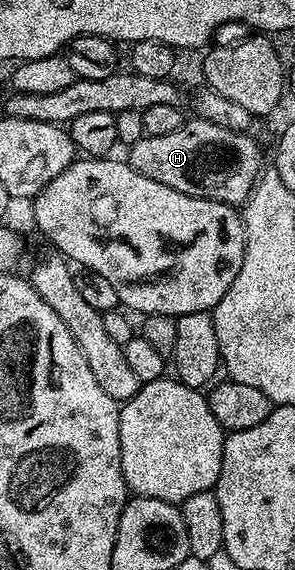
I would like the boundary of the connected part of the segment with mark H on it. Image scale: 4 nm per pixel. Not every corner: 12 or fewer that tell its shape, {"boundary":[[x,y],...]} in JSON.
{"boundary":[[197,120],[142,137],[129,165],[184,195],[245,205],[249,132]]}

